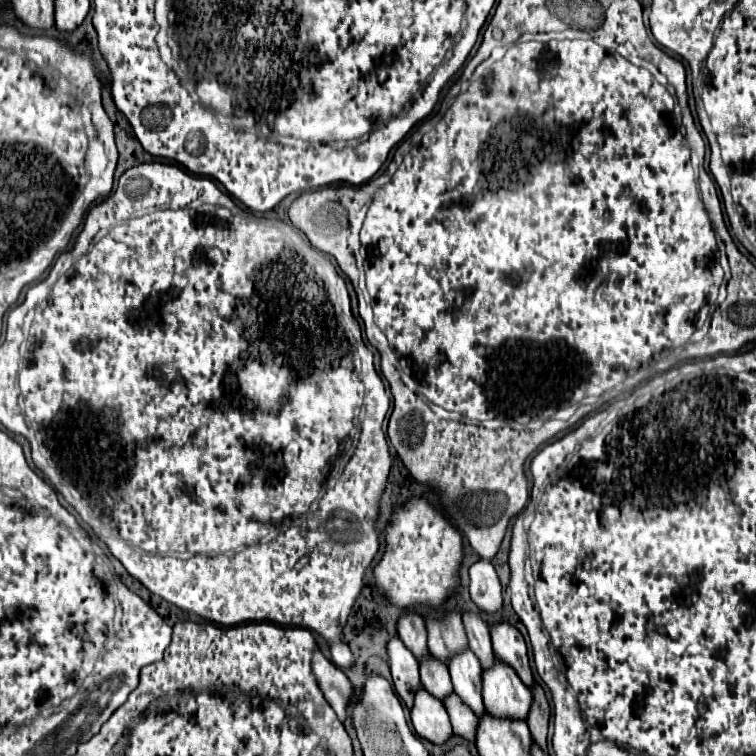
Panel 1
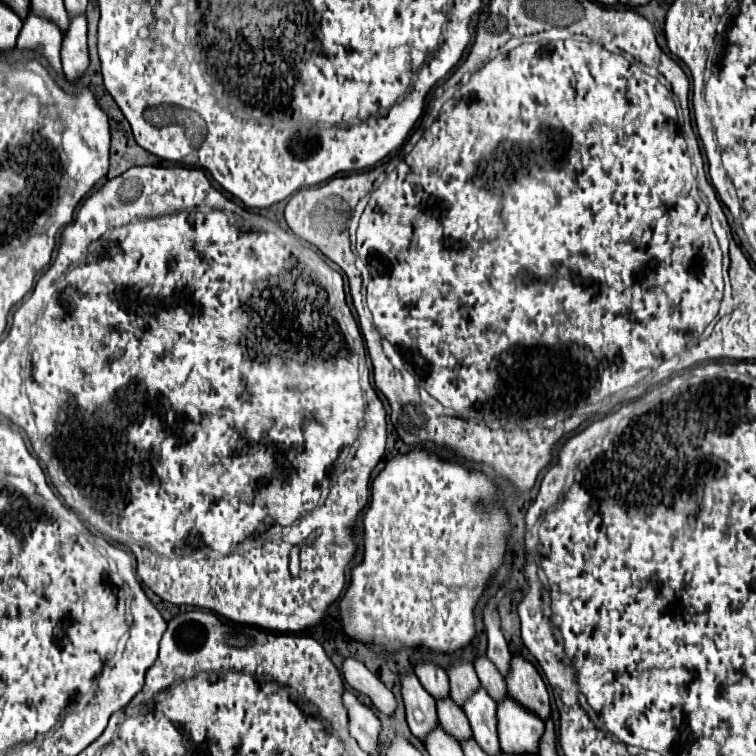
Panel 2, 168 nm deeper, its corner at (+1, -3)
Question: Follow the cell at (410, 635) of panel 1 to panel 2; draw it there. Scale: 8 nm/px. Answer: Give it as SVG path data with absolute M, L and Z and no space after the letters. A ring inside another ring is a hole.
M419 664L415 666L415 674L423 688L439 700L439 696L449 696L449 684L447 684L447 674L435 666L435 664Z

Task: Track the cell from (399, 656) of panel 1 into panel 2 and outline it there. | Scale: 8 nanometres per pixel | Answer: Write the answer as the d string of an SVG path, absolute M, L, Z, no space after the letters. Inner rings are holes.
M411 672L401 676L401 692L403 692L411 734L423 742L427 740L427 732L431 732L431 728L439 724L439 718L435 712L435 700L425 692L417 676Z

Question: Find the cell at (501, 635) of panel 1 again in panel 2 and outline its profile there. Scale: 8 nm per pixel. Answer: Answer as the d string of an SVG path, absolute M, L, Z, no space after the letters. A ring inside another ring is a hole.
M513 656L511 672L505 680L507 680L507 692L511 692L511 696L515 696L519 704L531 708L531 712L537 712L535 716L543 720L551 716L551 704L549 704L545 682L525 658Z

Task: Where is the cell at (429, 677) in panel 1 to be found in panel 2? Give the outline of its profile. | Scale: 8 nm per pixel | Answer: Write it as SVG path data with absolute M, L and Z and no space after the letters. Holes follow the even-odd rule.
M451 698L437 700L437 712L439 712L441 728L445 728L445 732L449 736L455 736L459 742L473 738L473 732L471 732L465 712Z

